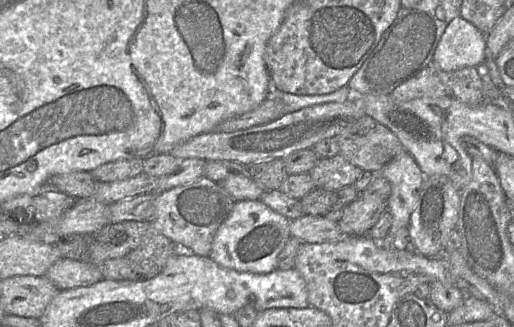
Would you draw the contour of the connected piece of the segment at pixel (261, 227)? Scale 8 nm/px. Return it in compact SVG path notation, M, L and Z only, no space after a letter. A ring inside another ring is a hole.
M259 199L235 202L230 215L215 232L209 257L220 266L240 272L267 274L277 269L278 255L291 237L290 220Z

